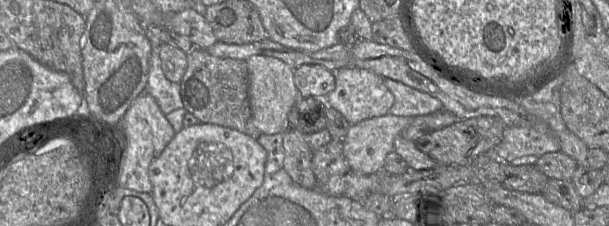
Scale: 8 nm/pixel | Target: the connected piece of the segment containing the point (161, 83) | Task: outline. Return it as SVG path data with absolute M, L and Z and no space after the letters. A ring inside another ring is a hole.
M145 26L145 34L152 49L145 92L156 100L163 114L167 115L182 108L183 103L180 96L180 84L169 81L162 71L159 51L162 44L160 31L163 29L165 28Z

